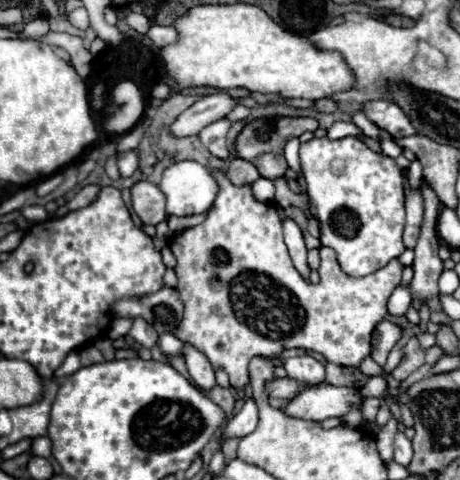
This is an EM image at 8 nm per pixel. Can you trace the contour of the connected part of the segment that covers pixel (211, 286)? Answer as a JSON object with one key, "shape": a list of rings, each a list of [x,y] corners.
{"shape":[[[221,169],[215,171],[215,179],[219,183],[219,193],[205,221],[175,235],[169,243],[177,257],[177,291],[185,305],[185,315],[175,335],[197,347],[209,359],[213,369],[225,369],[231,379],[231,387],[235,389],[243,389],[247,385],[247,365],[255,355],[277,357],[281,351],[291,347],[321,353],[335,365],[359,367],[371,351],[371,333],[375,325],[383,321],[387,313],[387,299],[401,283],[403,267],[399,261],[393,259],[379,271],[365,277],[349,277],[341,271],[333,253],[333,269],[325,269],[321,273],[321,283],[307,283],[295,271],[287,253],[279,205],[257,201],[251,185],[233,185]]]}

